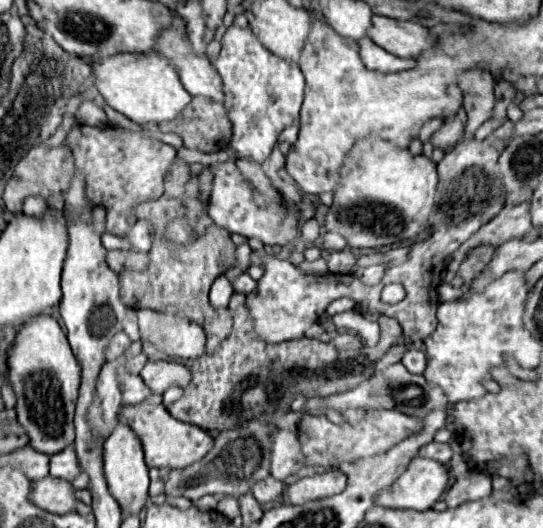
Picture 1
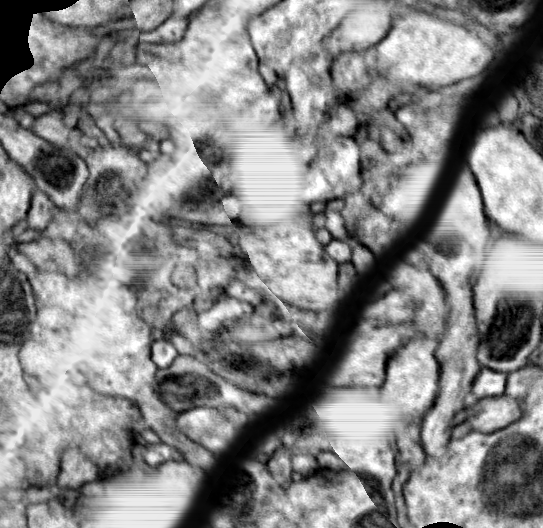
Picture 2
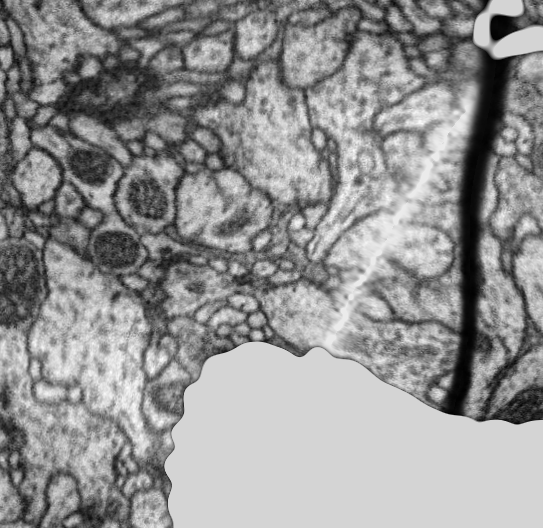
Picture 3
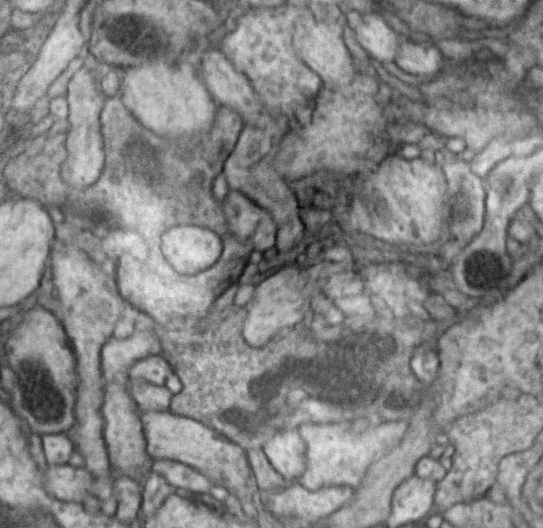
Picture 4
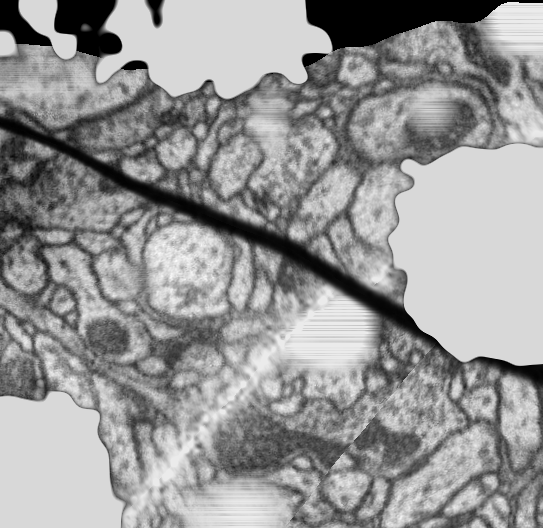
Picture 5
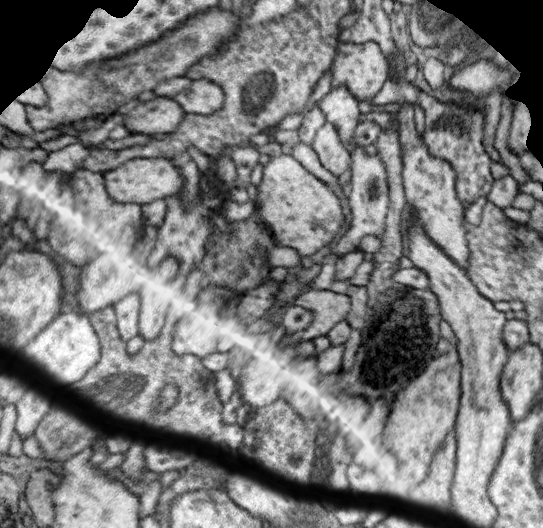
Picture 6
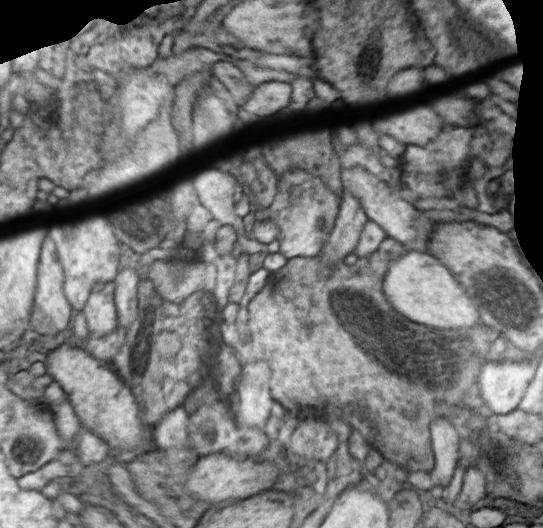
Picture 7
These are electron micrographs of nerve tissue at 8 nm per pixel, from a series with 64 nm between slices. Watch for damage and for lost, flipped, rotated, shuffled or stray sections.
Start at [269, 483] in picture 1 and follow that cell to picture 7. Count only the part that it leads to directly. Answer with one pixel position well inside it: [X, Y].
[107, 349]

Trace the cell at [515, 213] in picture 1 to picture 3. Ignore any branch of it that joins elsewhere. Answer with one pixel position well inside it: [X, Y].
[89, 218]

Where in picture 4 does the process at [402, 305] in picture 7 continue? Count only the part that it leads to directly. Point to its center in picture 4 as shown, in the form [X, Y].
[170, 96]

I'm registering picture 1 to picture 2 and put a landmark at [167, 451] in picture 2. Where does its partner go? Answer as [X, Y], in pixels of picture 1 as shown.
[428, 450]

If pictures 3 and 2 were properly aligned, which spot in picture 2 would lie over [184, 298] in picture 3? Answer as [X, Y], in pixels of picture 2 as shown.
[176, 289]

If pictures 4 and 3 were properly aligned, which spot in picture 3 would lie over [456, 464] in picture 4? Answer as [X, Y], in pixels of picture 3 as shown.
[113, 483]

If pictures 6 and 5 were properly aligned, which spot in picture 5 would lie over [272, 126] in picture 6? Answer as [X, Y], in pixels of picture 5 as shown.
[135, 208]

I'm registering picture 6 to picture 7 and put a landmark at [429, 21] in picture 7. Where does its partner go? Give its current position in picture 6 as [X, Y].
[205, 39]

